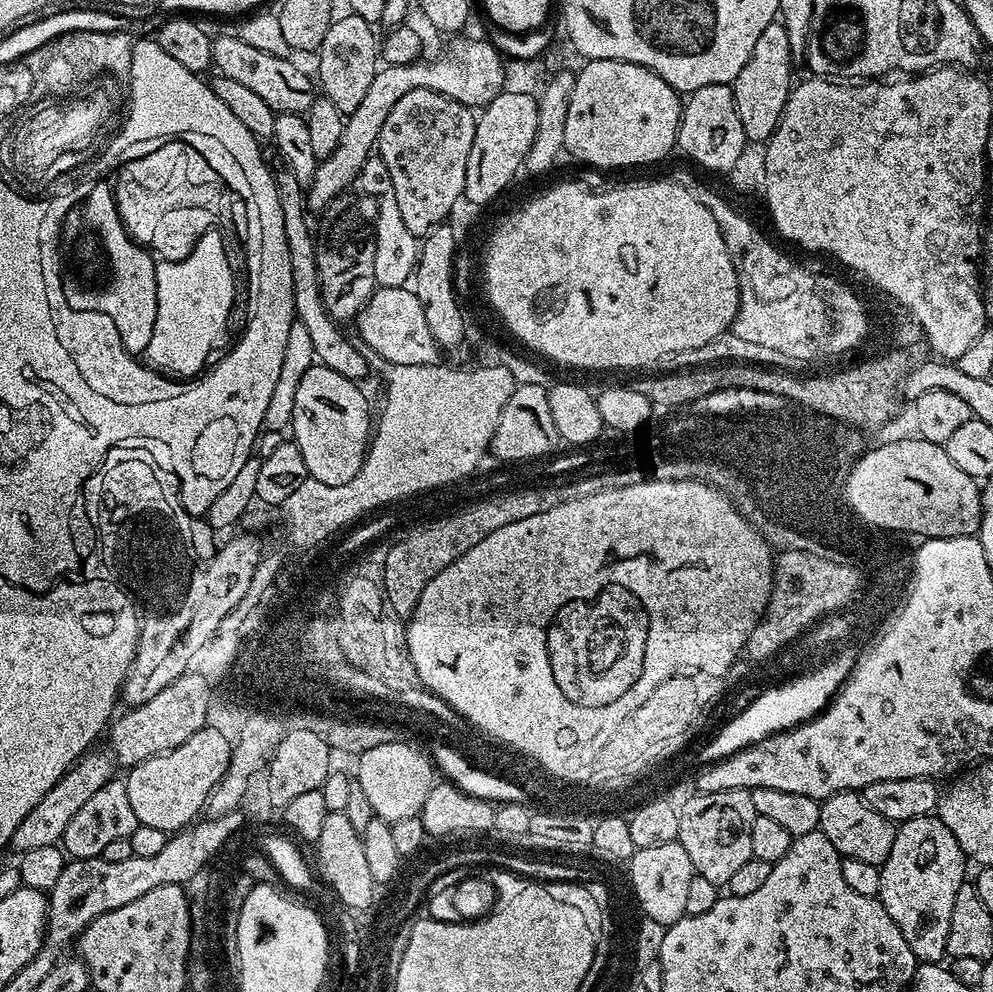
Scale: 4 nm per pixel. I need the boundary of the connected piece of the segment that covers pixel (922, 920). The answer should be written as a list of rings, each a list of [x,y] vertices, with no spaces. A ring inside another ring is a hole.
[[[935,815],[905,820],[897,827],[894,846],[890,846],[890,854],[879,865],[882,886],[878,899],[886,914],[894,918],[898,930],[902,930],[902,938],[914,950],[917,961],[945,959],[954,898],[966,882],[964,863],[966,857],[958,838]]]

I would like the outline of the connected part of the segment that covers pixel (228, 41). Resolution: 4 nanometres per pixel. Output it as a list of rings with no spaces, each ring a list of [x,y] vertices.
[[[217,36],[212,39],[212,62],[215,71],[226,78],[234,78],[241,86],[246,86],[266,102],[273,112],[307,113],[314,99],[314,84],[296,64],[291,64],[284,56],[275,56],[272,52],[260,48],[259,43],[240,36]]]

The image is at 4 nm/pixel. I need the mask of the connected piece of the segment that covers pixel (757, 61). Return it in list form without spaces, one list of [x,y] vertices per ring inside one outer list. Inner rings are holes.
[[[774,22],[766,26],[758,42],[754,42],[754,51],[750,53],[746,66],[742,66],[738,78],[731,85],[734,102],[738,106],[738,118],[742,118],[745,141],[767,142],[776,133],[776,127],[784,115],[784,107],[788,104],[788,93],[794,87],[792,63],[794,57],[790,50],[790,38],[783,23]]]

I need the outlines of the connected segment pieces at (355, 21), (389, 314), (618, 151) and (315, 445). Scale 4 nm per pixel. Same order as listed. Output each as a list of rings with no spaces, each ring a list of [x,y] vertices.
[[[347,14],[341,20],[333,19],[326,30],[326,36],[322,39],[318,49],[318,57],[316,68],[320,71],[320,84],[318,80],[318,88],[322,91],[323,99],[334,102],[334,106],[342,114],[347,114],[358,110],[358,105],[362,103],[362,98],[366,98],[366,90],[370,90],[370,82],[374,82],[378,71],[378,36],[372,33],[373,25],[367,20],[363,20],[355,14]]]
[[[377,287],[354,318],[355,324],[357,334],[364,339],[363,347],[389,360],[389,365],[422,366],[435,364],[441,359],[442,349],[434,334],[430,334],[430,326],[426,326],[426,314],[422,314],[422,302],[418,302],[411,287]]]
[[[590,60],[583,65],[584,69],[576,72],[574,90],[568,99],[568,109],[566,110],[564,148],[576,160],[581,160],[584,164],[593,164],[596,168],[628,168],[631,164],[652,164],[655,160],[660,160],[668,151],[676,148],[676,135],[680,129],[680,114],[682,111],[682,96],[676,92],[658,74],[654,74],[648,68],[643,68],[637,64],[631,64],[625,60]]]
[[[316,362],[305,370],[294,393],[292,420],[290,425],[291,443],[298,446],[302,454],[304,471],[309,477],[324,482],[326,486],[342,486],[358,474],[364,464],[364,457],[370,447],[370,433],[374,428],[374,416],[368,413],[368,400],[364,397],[361,385],[355,380],[343,377]]]

